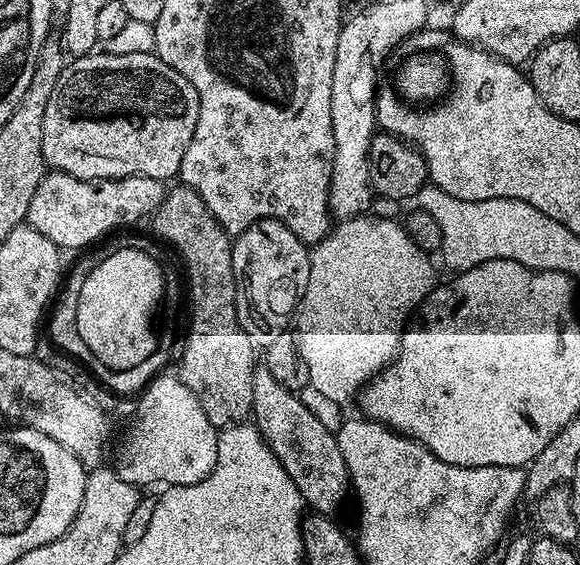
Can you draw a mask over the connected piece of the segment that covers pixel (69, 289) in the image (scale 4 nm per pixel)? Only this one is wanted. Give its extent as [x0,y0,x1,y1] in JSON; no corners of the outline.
[46,246,168,397]

